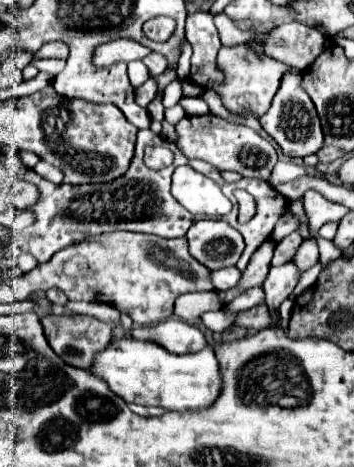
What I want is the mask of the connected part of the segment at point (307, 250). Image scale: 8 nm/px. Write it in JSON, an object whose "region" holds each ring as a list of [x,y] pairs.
{"region":[[[305,239],[303,245],[299,247],[297,255],[293,257],[293,263],[295,263],[295,265],[299,267],[299,271],[303,273],[305,269],[313,267],[317,261],[319,261],[319,249],[317,249],[315,239]]]}

